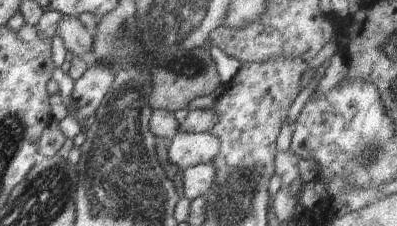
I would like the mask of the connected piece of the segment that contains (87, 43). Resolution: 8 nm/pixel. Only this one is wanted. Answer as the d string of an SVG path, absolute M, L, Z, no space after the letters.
M64 16L58 22L59 26L54 31L65 43L65 49L72 52L79 59L89 61L94 48L94 36L92 32L84 28L84 24L77 17Z

